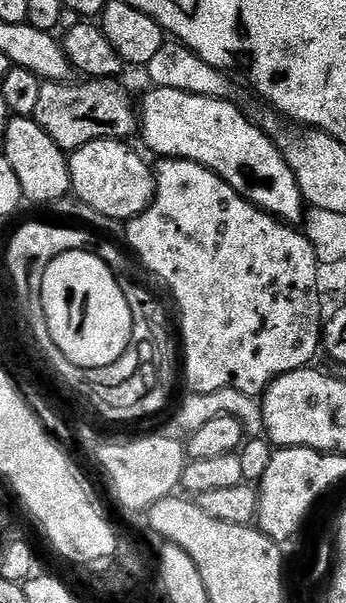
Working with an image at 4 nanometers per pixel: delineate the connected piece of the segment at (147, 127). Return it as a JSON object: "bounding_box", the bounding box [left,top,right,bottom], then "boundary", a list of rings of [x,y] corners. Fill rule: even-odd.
{"bounding_box":[139,86,307,224],"boundary":[[[153,86],[145,94],[145,99],[139,102],[139,134],[145,137],[145,142],[161,158],[186,158],[195,164],[214,170],[220,178],[239,196],[243,196],[253,206],[266,210],[282,222],[297,224],[302,221],[307,209],[304,196],[301,195],[295,174],[288,167],[287,160],[281,154],[276,142],[236,106],[237,102],[225,99],[208,98],[203,95],[193,95],[191,92],[176,91],[173,88]]]}

